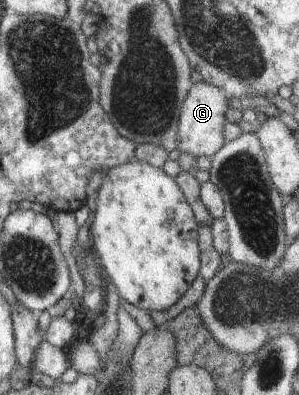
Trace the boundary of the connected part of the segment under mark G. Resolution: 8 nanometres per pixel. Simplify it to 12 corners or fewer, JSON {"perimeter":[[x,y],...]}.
{"perimeter":[[195,82],[183,100],[177,149],[220,148],[229,96]]}

